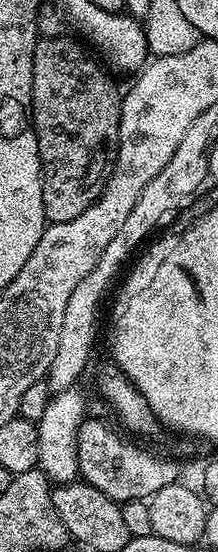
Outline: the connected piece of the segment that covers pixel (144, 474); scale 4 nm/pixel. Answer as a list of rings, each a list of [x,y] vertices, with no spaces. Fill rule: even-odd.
[[[87,418],[82,421],[80,430],[77,431],[76,452],[78,475],[84,483],[95,486],[105,496],[120,504],[147,500],[163,486],[178,483],[180,463],[176,459],[169,456],[159,459],[156,457],[158,456],[156,453],[145,449],[138,443],[129,441],[126,437],[123,438],[101,420]]]

